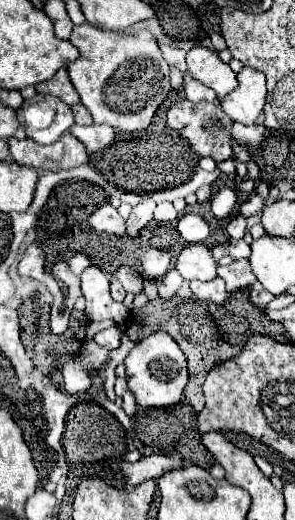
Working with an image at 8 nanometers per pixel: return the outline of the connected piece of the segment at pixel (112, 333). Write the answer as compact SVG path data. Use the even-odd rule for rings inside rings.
M111 326L111 328L105 328L105 330L97 332L93 340L95 340L99 346L107 348L107 350L115 350L115 348L119 348L119 344L121 344L121 336L123 336L121 328L119 328L119 326Z

